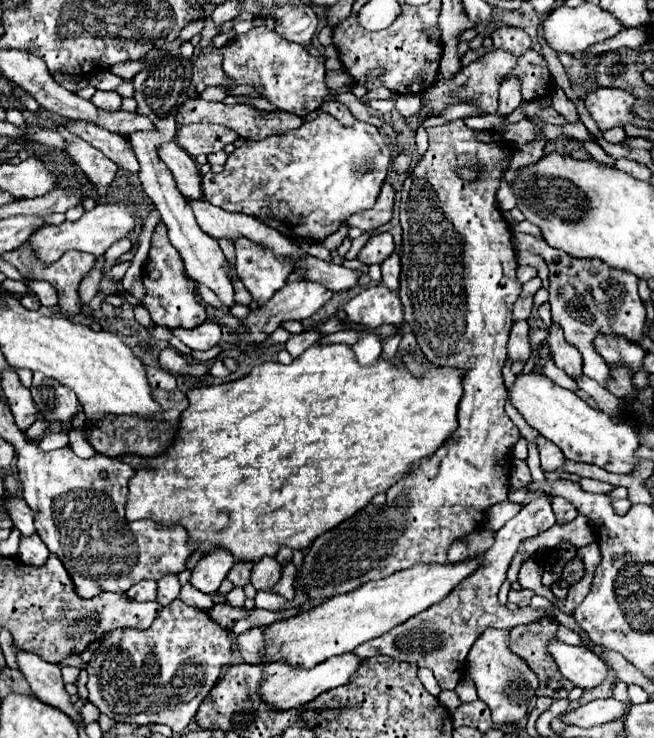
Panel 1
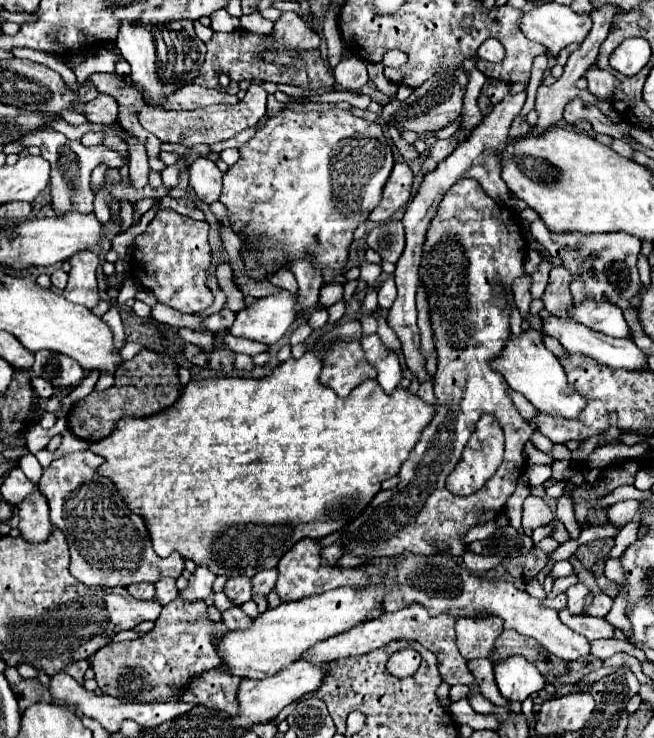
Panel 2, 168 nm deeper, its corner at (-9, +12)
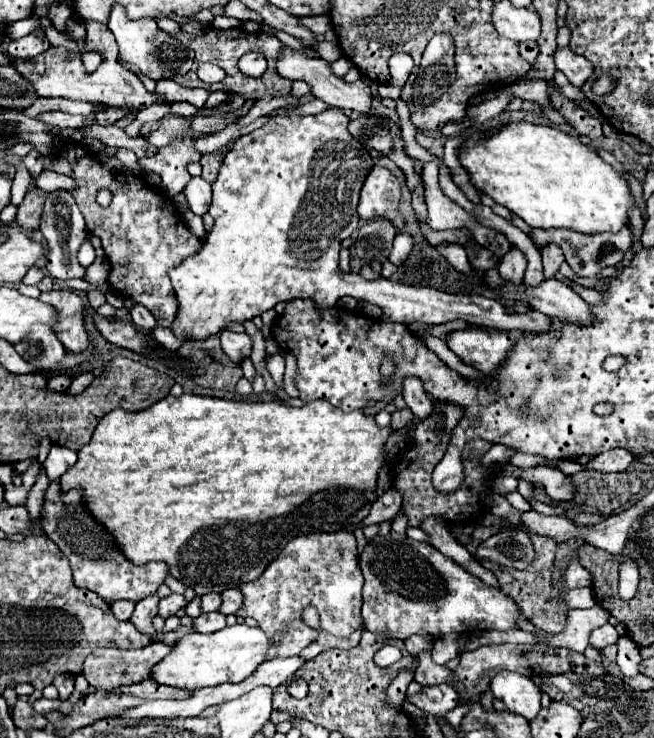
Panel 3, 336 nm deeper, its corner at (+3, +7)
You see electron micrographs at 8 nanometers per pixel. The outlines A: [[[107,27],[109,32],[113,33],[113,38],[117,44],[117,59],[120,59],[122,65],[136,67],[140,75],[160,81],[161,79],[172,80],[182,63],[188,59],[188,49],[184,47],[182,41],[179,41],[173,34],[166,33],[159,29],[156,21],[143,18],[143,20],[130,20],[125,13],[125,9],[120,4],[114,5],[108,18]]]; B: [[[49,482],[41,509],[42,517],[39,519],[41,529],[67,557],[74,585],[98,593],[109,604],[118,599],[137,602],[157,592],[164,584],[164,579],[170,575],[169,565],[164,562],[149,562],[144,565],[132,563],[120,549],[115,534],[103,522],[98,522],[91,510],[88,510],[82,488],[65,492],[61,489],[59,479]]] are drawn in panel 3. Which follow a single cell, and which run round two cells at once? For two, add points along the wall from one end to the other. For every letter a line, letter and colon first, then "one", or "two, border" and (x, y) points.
A: one
B: one

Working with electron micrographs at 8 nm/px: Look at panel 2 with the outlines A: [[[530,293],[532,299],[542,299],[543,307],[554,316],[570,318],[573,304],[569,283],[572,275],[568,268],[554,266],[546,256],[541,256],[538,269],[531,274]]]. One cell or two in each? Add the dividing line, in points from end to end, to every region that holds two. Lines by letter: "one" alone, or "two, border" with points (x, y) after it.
A: two, border (553, 267), (549, 271), (547, 283), (540, 296), (541, 298)

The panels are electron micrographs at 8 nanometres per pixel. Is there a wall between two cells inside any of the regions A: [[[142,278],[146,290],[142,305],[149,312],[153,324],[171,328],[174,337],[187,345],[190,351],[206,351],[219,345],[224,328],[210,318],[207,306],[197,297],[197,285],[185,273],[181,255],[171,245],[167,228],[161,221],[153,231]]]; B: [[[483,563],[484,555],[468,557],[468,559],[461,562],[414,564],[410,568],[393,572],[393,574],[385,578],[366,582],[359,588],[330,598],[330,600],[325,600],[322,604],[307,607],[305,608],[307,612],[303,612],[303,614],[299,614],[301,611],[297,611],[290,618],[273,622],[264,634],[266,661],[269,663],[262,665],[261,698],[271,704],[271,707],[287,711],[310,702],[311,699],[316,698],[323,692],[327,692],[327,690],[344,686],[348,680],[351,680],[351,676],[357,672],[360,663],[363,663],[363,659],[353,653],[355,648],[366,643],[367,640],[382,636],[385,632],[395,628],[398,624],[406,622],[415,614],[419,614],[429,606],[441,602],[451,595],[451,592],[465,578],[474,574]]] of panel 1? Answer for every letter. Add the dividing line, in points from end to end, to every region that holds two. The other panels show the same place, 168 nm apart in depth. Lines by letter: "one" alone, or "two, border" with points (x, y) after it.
A: two, border (209, 318), (195, 327), (188, 329), (176, 327), (172, 330)
B: two, border (352, 651), (333, 655), (310, 667), (293, 664), (281, 658), (269, 662)

